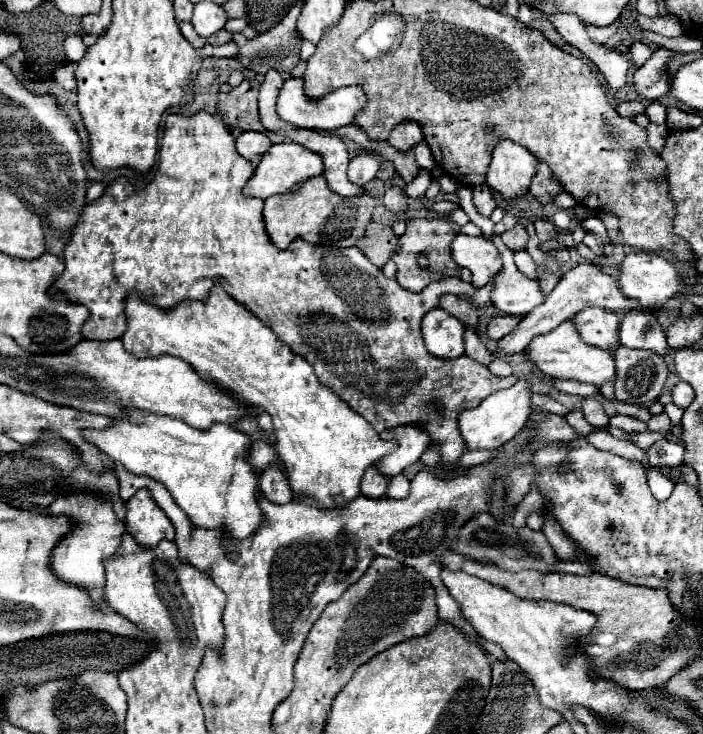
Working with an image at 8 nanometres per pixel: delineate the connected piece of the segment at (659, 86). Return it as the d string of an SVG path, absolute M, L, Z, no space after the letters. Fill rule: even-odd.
M660 47L642 67L634 71L632 83L642 99L654 101L668 93L668 79L666 79L668 59L670 59L670 51Z

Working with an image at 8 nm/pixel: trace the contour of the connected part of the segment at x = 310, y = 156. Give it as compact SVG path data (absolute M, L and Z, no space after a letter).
M276 143L264 153L260 165L256 167L256 173L248 179L244 193L252 195L252 197L268 199L270 195L288 191L290 187L294 187L296 183L300 183L308 177L320 175L322 169L324 169L324 159L320 157L320 153L312 153L310 149L304 149L302 145L296 145L296 143Z

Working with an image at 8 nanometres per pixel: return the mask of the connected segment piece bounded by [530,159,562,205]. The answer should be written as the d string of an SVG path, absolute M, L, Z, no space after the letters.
M538 159L538 169L536 169L536 177L532 179L532 185L530 185L530 193L534 199L538 199L542 205L548 205L550 199L562 191L560 183L552 177L552 171L550 167Z

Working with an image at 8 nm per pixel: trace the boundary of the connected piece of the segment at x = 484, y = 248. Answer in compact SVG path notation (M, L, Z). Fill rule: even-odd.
M458 233L452 241L452 259L460 267L472 271L472 283L476 287L486 285L488 279L502 269L502 259L496 245L484 235L472 237Z

